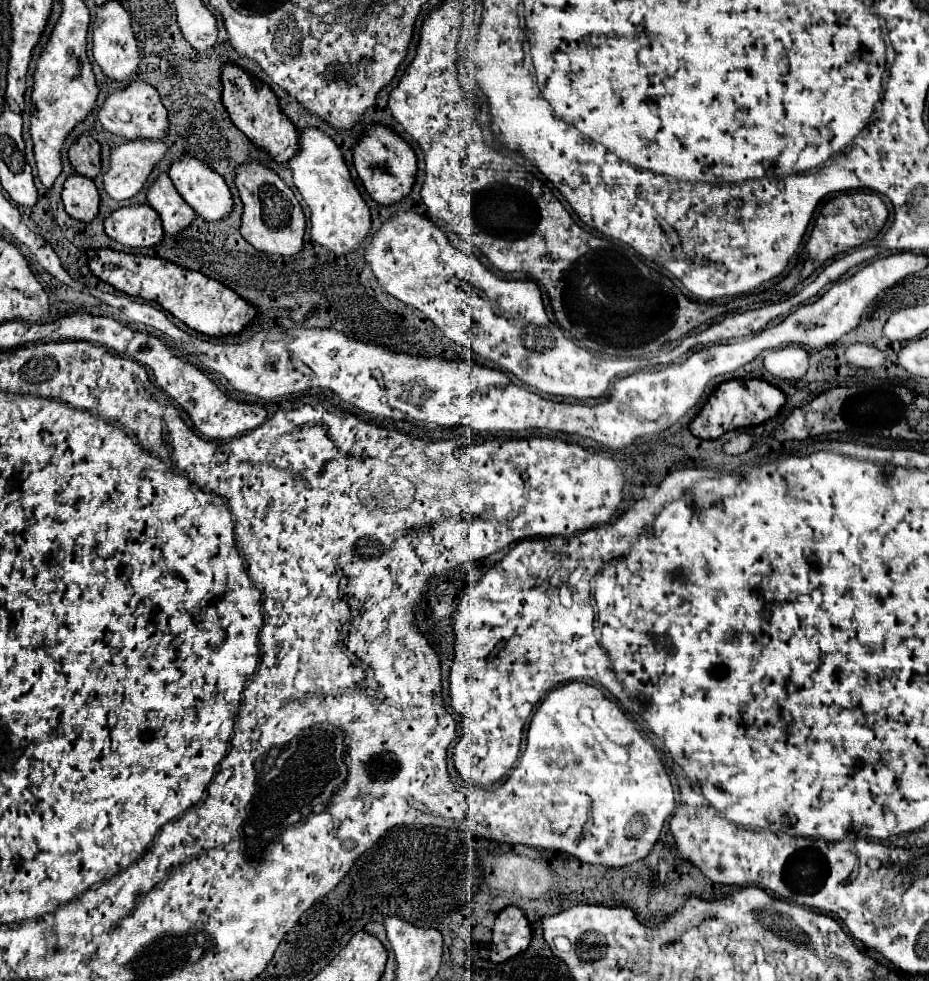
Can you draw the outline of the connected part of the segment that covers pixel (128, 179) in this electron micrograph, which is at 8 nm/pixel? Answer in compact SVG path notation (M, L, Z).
M126 141L112 151L110 169L104 175L104 189L112 199L130 199L134 197L148 175L168 155L164 143L152 141Z

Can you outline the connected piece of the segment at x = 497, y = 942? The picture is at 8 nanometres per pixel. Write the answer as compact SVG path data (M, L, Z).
M514 905L504 907L492 927L488 949L480 951L480 955L484 959L490 959L492 963L502 963L526 951L530 937L532 937L532 929L526 915Z

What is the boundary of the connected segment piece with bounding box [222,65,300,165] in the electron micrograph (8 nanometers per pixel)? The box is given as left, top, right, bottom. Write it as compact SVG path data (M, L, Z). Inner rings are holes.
M224 65L222 71L222 101L228 109L228 115L236 127L258 147L264 149L276 163L288 163L292 157L300 153L300 131L298 127L280 111L278 99L272 89L260 79L252 77L244 69L236 65Z

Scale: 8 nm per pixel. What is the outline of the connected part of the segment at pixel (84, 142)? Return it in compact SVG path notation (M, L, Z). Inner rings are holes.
M82 135L68 151L72 167L78 175L94 179L100 173L100 143L90 135Z

